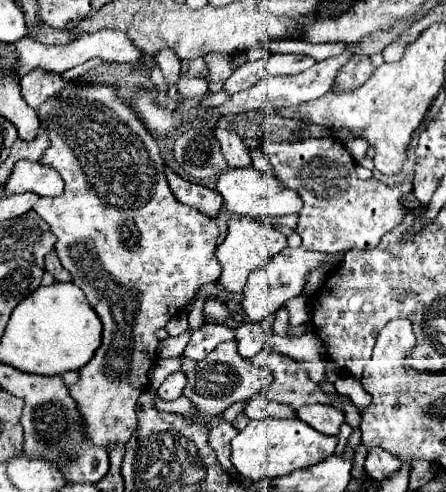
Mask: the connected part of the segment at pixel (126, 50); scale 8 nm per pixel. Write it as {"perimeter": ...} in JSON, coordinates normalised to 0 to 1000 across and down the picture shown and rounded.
{"perimeter":[[[224,59],[211,67],[193,67],[152,91],[99,91],[99,87],[85,87],[76,79],[54,75],[54,79],[36,83],[36,104],[40,104],[40,128],[45,128],[36,136],[36,148],[45,157],[54,148],[72,144],[76,136],[143,148],[143,144],[152,144],[152,140],[161,140],[161,136],[170,136],[206,116],[224,116],[233,124],[260,124],[260,128],[305,128],[318,116],[318,104],[274,63],[260,63],[260,59]]]}

